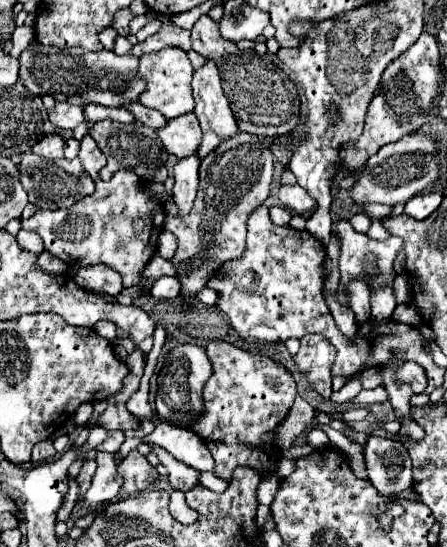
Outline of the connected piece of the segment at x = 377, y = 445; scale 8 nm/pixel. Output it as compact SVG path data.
M369 437L367 445L365 445L365 451L363 451L363 457L365 457L365 467L367 467L367 475L369 475L369 483L377 489L379 495L387 497L391 505L387 505L387 513L385 515L379 515L379 525L383 531L389 531L391 529L391 523L393 519L397 519L405 509L395 503L399 499L399 495L405 491L405 489L411 489L413 481L411 481L411 459L407 455L407 449L403 449L403 445L399 441L391 441L391 439L383 439L383 437Z

